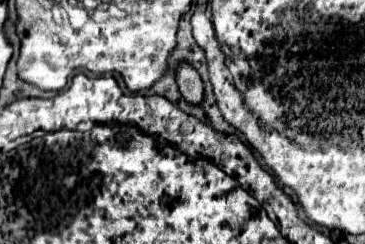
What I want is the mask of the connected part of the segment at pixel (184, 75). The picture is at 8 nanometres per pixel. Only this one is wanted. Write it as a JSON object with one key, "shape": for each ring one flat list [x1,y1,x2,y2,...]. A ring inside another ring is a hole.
{"shape":[[182,61,176,65,176,83,178,83,178,89,182,93,182,97,188,101,188,103,200,103,202,101,202,93,204,93,204,87,202,87,202,79,198,75,198,71]]}

